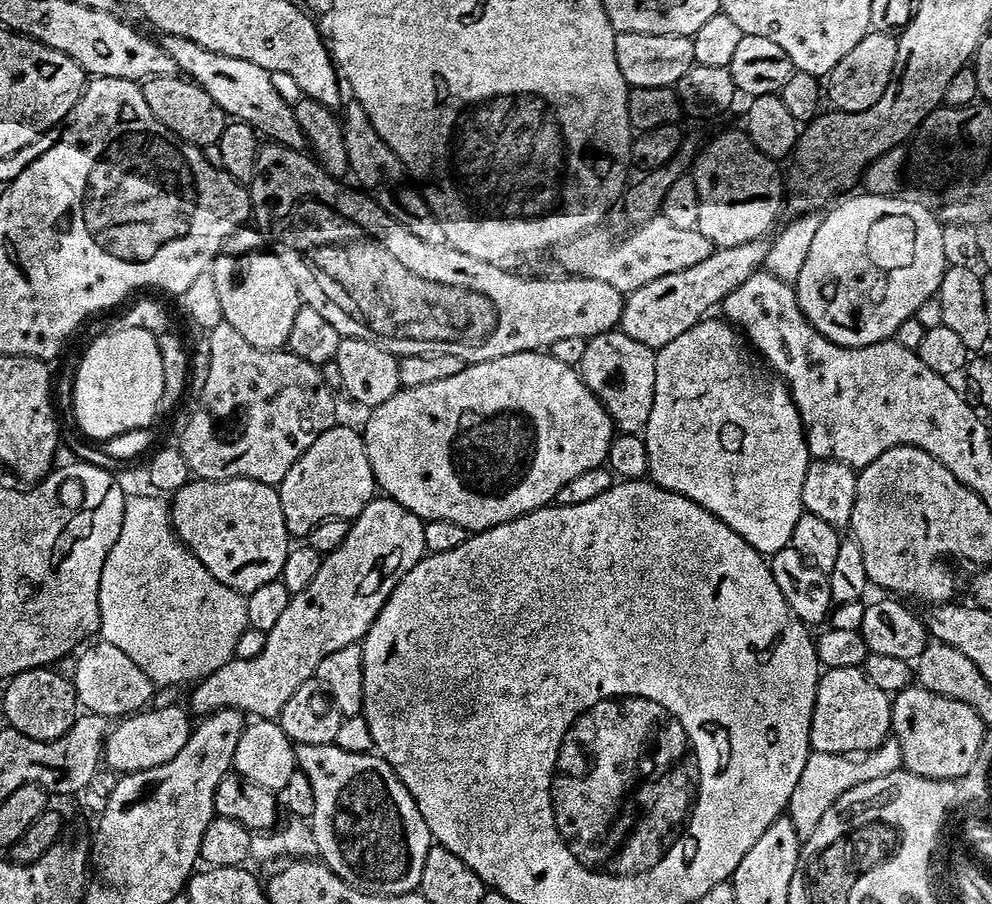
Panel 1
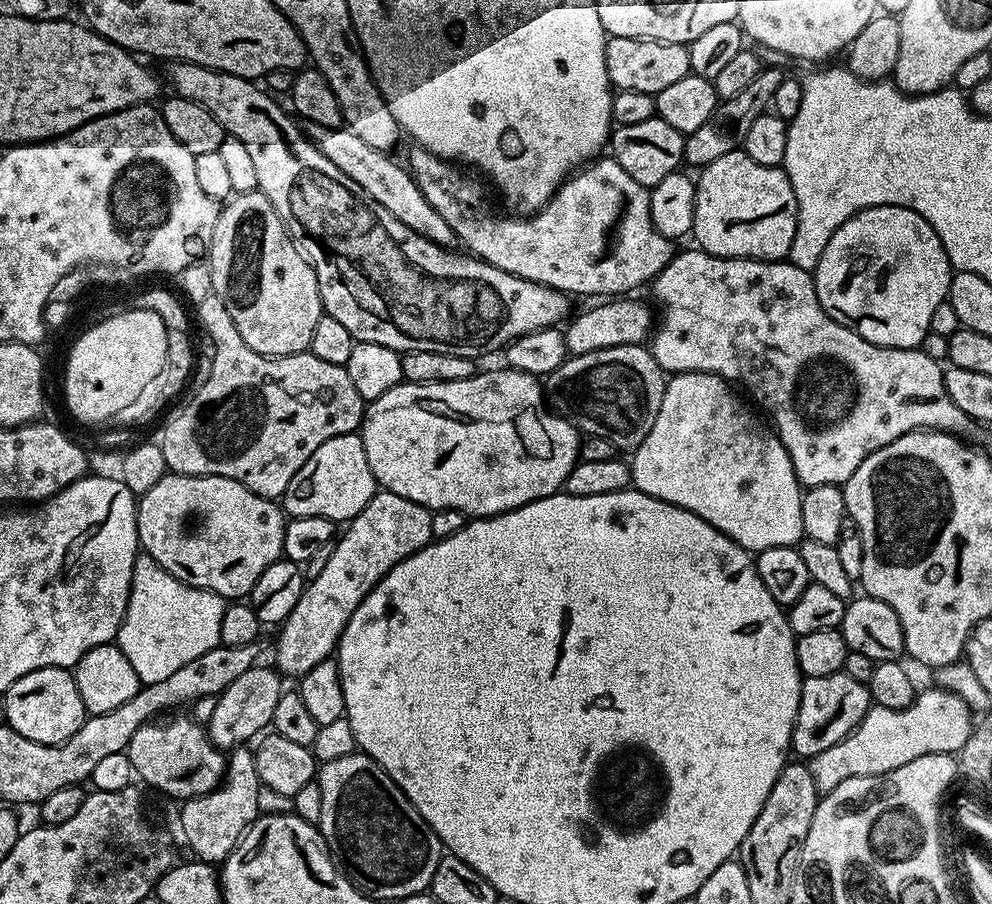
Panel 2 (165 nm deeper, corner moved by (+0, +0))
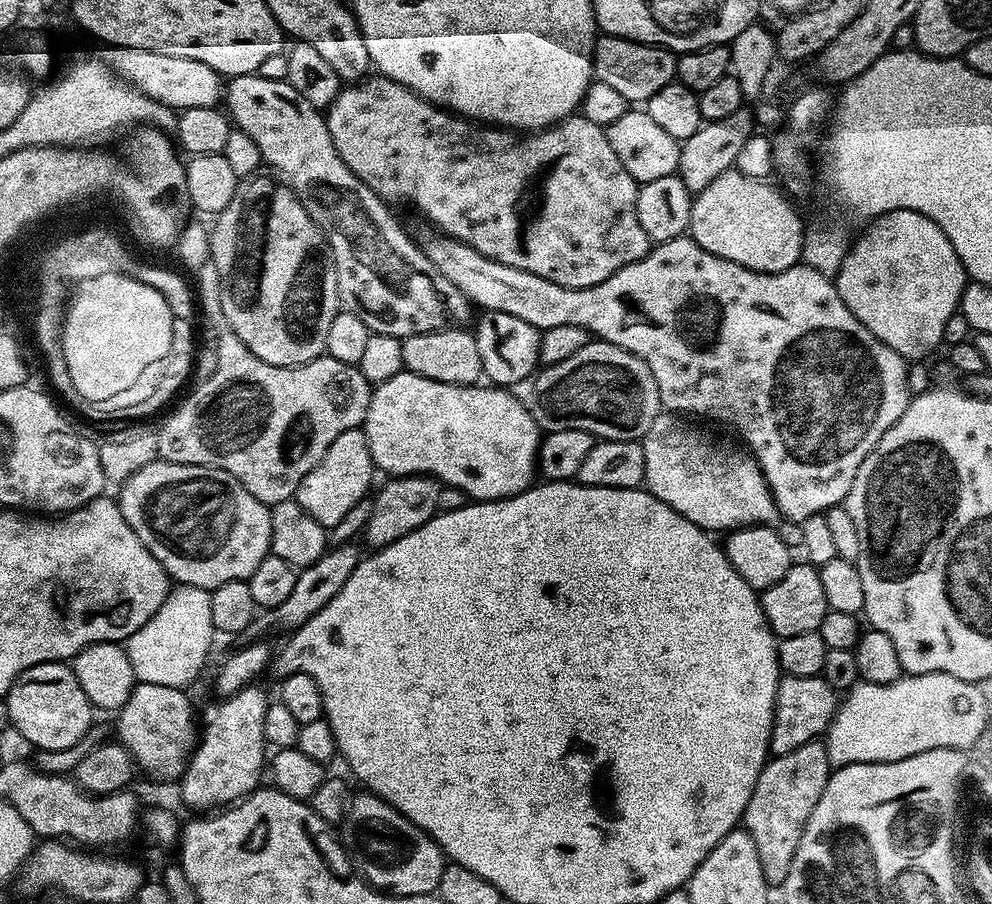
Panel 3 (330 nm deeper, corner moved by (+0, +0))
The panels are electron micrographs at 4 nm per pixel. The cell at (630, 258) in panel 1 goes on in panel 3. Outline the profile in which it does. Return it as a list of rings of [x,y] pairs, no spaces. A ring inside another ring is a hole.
[[[368,74],[355,83],[341,87],[338,98],[334,98],[332,105],[326,110],[326,119],[330,138],[346,166],[357,178],[380,195],[380,199],[389,205],[397,206],[405,200],[413,204],[430,223],[437,233],[453,236],[456,240],[470,245],[486,258],[502,262],[506,266],[514,266],[518,270],[530,270],[530,274],[538,274],[558,286],[567,288],[585,288],[594,286],[598,282],[606,282],[610,274],[622,270],[622,266],[630,266],[642,259],[650,251],[650,241],[646,230],[642,230],[642,222],[638,222],[636,209],[636,193],[638,185],[630,174],[626,174],[626,166],[618,162],[618,154],[610,150],[610,142],[605,129],[590,122],[586,117],[573,114],[567,120],[551,128],[543,129],[531,134],[517,134],[512,130],[505,130],[499,126],[481,126],[465,117],[455,115],[443,108],[437,108],[428,100],[423,100],[406,86],[394,82],[389,76]]]

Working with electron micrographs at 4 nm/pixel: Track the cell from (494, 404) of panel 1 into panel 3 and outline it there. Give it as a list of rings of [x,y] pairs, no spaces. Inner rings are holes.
[[[407,370],[399,372],[394,378],[386,382],[375,385],[370,398],[368,413],[364,419],[362,430],[368,439],[372,463],[377,469],[389,472],[389,477],[397,476],[431,476],[432,479],[440,481],[441,485],[449,488],[457,488],[465,492],[473,501],[482,500],[505,500],[511,496],[522,494],[528,488],[533,487],[538,476],[538,457],[542,441],[542,430],[537,426],[536,420],[532,416],[529,405],[524,404],[515,396],[515,391],[504,386],[487,386],[480,388],[476,384],[447,384],[446,382],[434,382],[430,378],[422,378],[418,374]]]

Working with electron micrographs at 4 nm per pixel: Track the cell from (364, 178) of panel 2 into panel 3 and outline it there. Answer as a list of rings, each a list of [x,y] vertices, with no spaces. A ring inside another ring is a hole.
[[[431,235],[422,240],[426,258],[430,258],[430,262],[434,262],[438,270],[442,270],[445,278],[454,282],[458,290],[462,290],[469,305],[476,307],[477,304],[484,312],[514,314],[514,318],[522,318],[522,322],[530,322],[530,326],[541,330],[550,326],[582,326],[588,333],[595,334],[607,344],[625,348],[628,352],[633,352],[639,360],[646,362],[650,374],[654,374],[660,403],[669,413],[679,414],[684,418],[701,416],[704,420],[717,420],[718,423],[733,428],[748,443],[747,451],[760,463],[762,474],[772,491],[776,511],[783,519],[785,516],[786,519],[792,520],[788,522],[799,522],[811,516],[819,516],[830,508],[843,505],[850,486],[858,474],[858,466],[866,462],[870,450],[874,450],[882,434],[886,434],[886,430],[890,430],[890,426],[894,426],[894,422],[902,418],[908,405],[909,361],[894,350],[890,350],[890,346],[886,346],[878,338],[874,338],[874,334],[870,334],[870,330],[866,330],[866,326],[862,326],[862,322],[858,322],[858,318],[850,314],[846,302],[842,302],[838,294],[835,283],[803,262],[781,272],[755,272],[746,266],[738,266],[738,262],[730,262],[726,258],[718,258],[718,254],[710,254],[710,250],[698,246],[695,240],[683,235],[657,243],[638,262],[630,266],[622,266],[622,270],[610,274],[606,282],[598,282],[594,286],[585,288],[567,288],[558,286],[538,274],[530,274],[530,270],[518,270],[514,266],[506,266],[502,262],[486,258],[481,252],[461,240],[454,239],[453,236]]]

